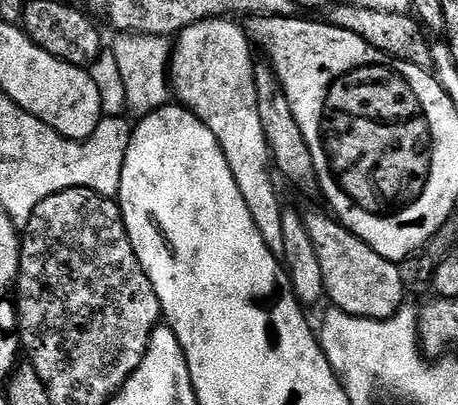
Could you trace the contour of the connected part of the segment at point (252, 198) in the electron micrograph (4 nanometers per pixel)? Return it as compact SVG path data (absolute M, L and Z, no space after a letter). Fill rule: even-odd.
M233 18L205 19L177 36L172 58L172 87L183 104L212 129L222 146L224 157L240 185L240 193L256 221L256 229L264 237L268 249L284 256L283 200L278 200L274 188L270 146L260 123L260 109L256 103L254 64L256 56L250 52L252 40Z

